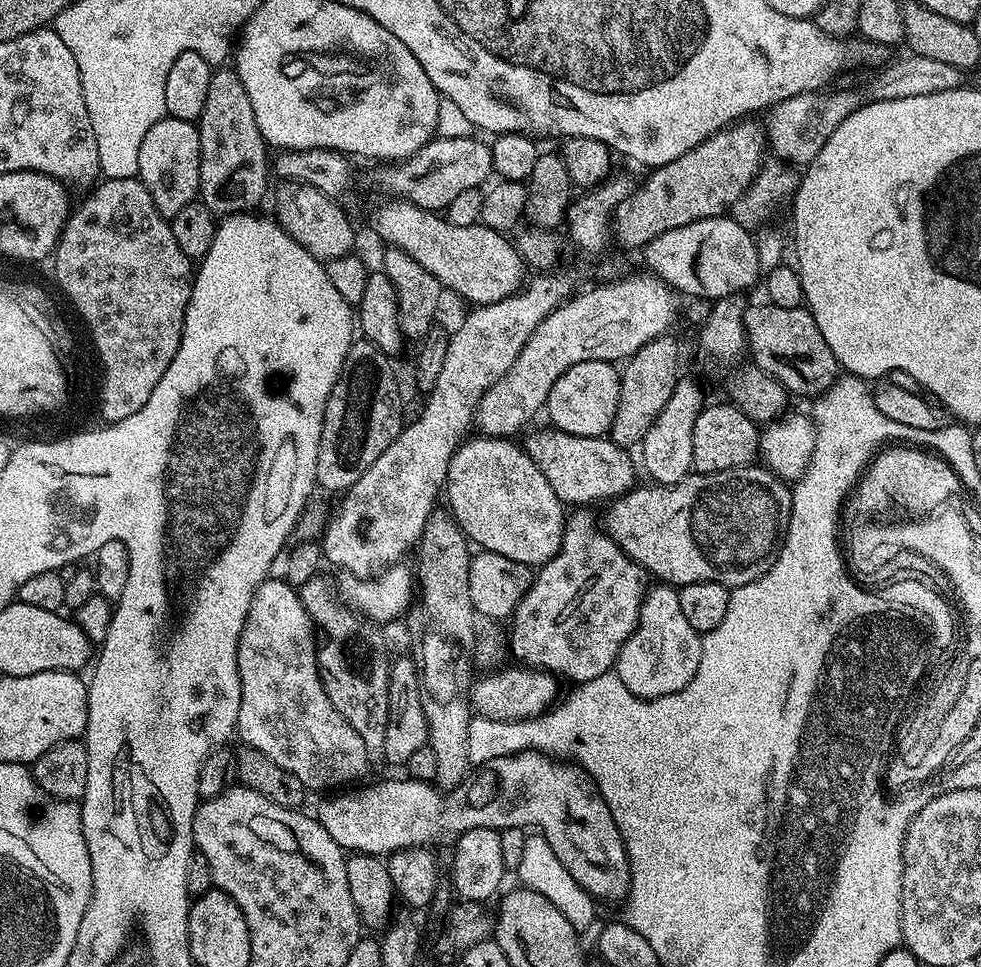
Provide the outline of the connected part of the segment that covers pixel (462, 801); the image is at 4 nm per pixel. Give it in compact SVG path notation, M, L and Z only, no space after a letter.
M525 750L479 765L467 780L456 788L447 789L443 794L441 789L427 780L403 779L384 780L361 792L344 790L329 795L332 796L329 800L324 800L317 806L314 819L324 827L326 834L330 834L330 838L334 838L334 842L338 842L340 848L352 854L381 858L401 852L404 848L423 848L433 846L432 844L444 844L447 840L449 843L466 830L475 828L538 830L582 890L600 902L620 902L627 897L630 866L624 839L614 822L614 814L610 814L610 806L606 806L606 798L602 798L591 774L579 764L564 758L546 756L543 752Z

